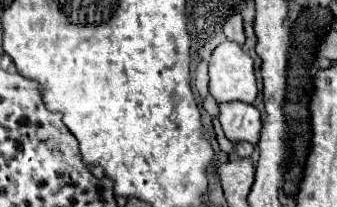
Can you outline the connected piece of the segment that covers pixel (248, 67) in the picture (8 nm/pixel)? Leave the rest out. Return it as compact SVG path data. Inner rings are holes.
M234 41L220 43L210 57L210 93L218 103L256 99L254 61Z

